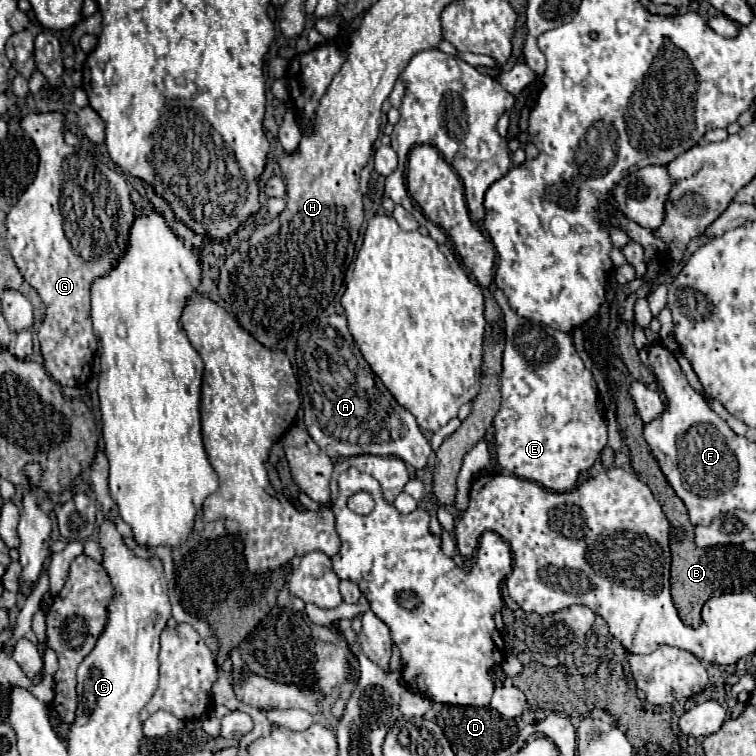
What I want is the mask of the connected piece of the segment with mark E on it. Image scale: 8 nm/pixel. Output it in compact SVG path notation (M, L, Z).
M497 293L497 303L505 317L505 351L501 373L501 409L495 415L495 447L497 463L517 477L535 481L551 491L571 491L583 471L589 471L603 447L607 445L607 423L597 397L597 383L577 355L567 333L555 331L547 325L519 317L505 299Z

